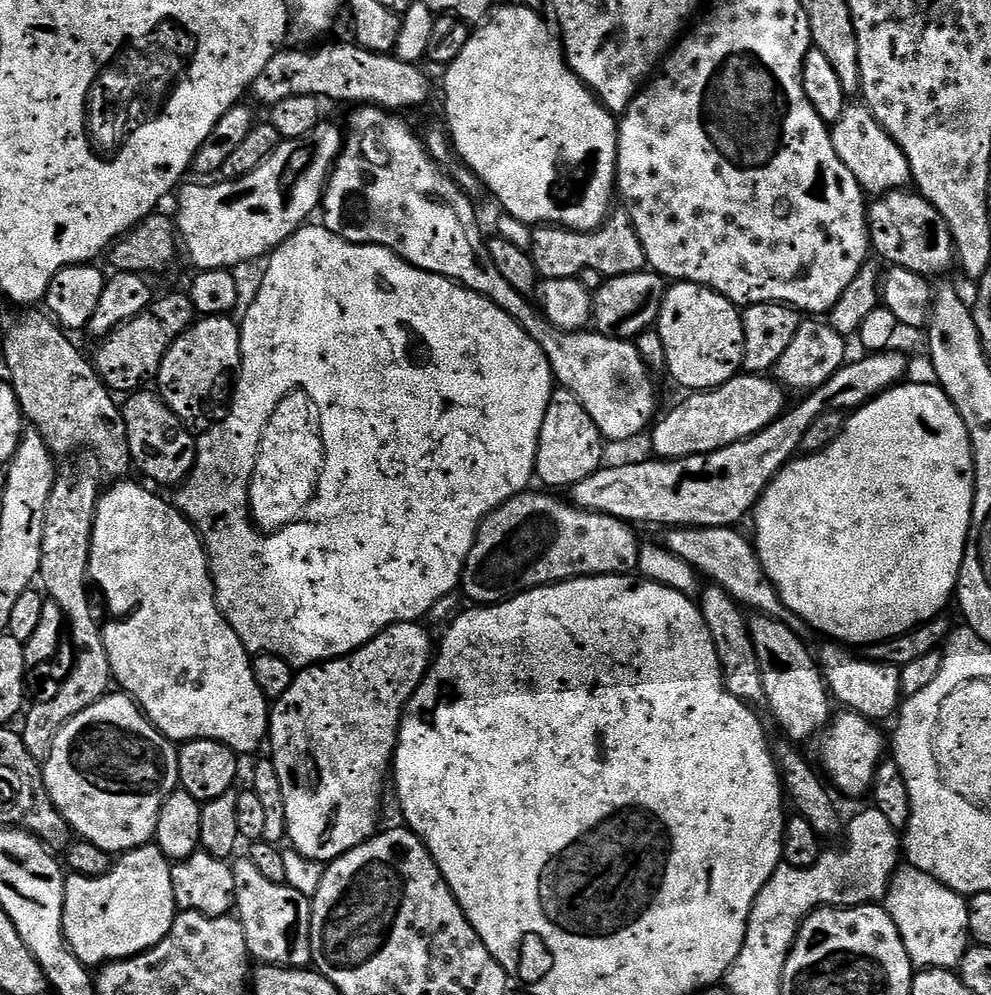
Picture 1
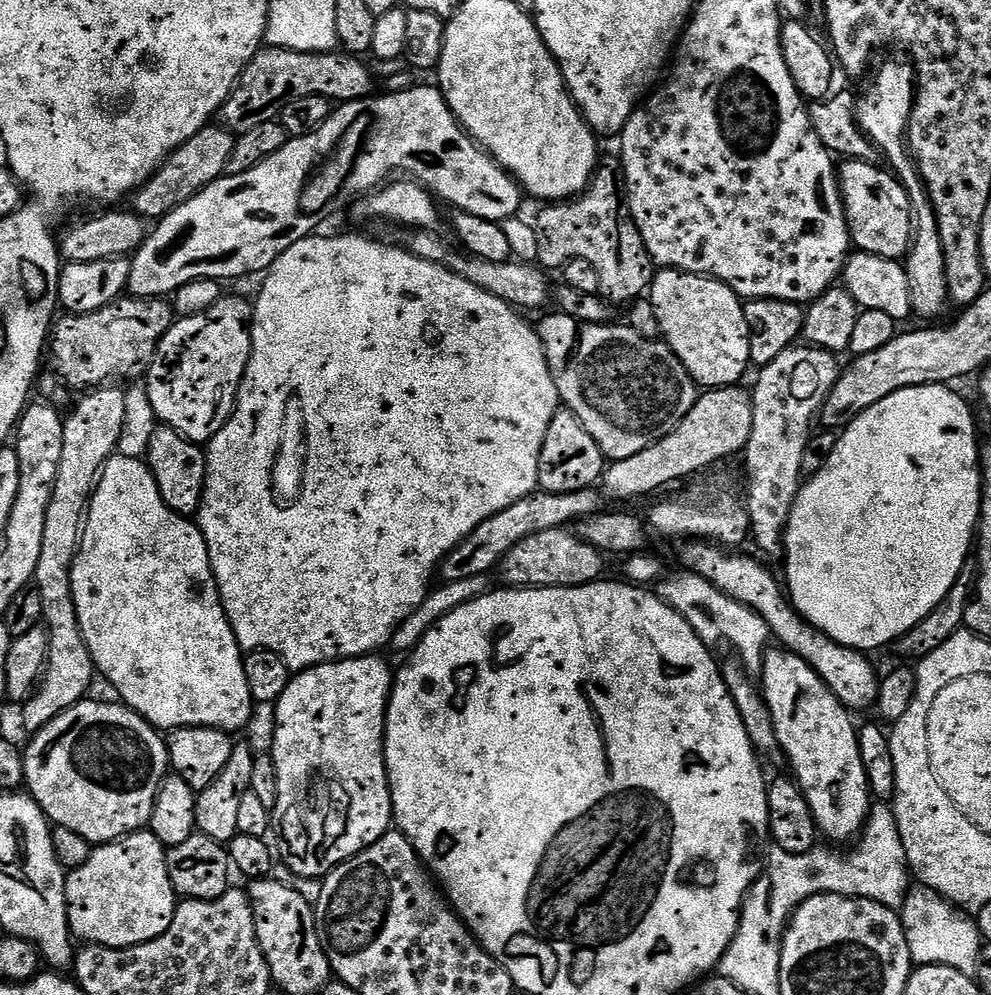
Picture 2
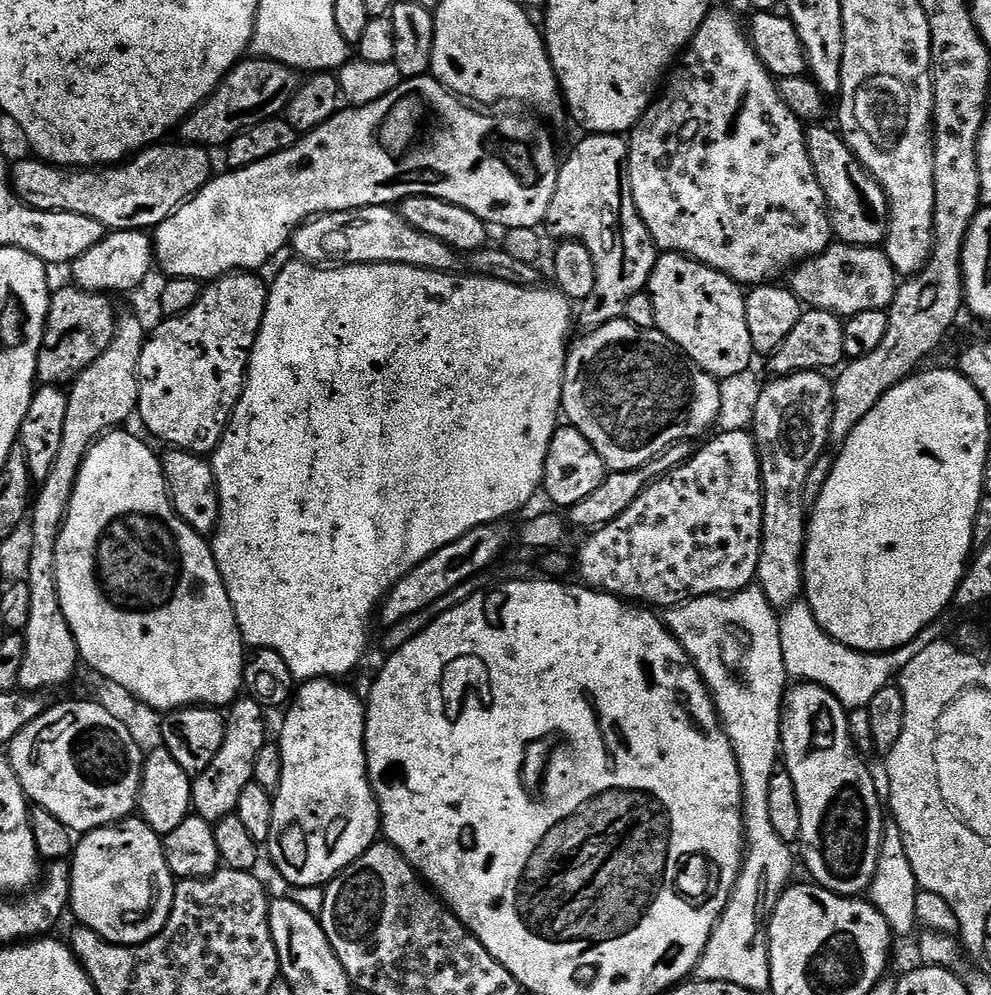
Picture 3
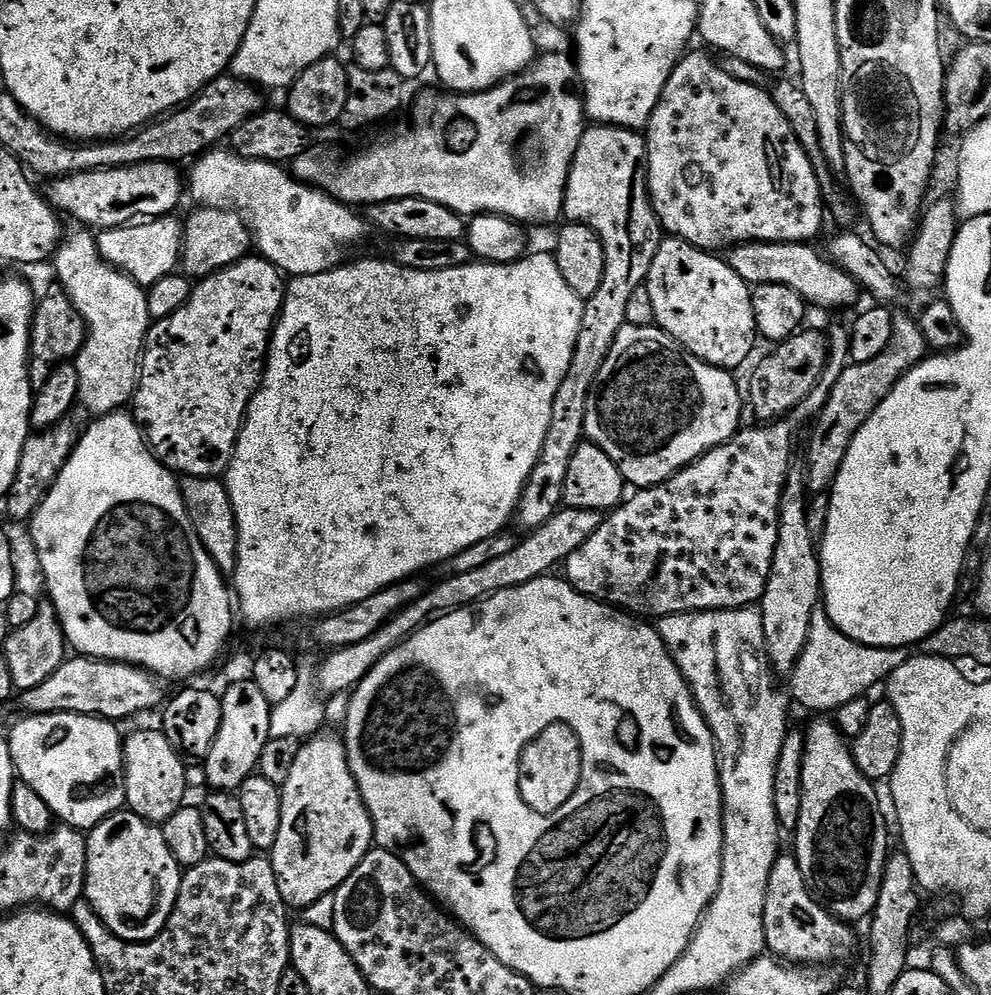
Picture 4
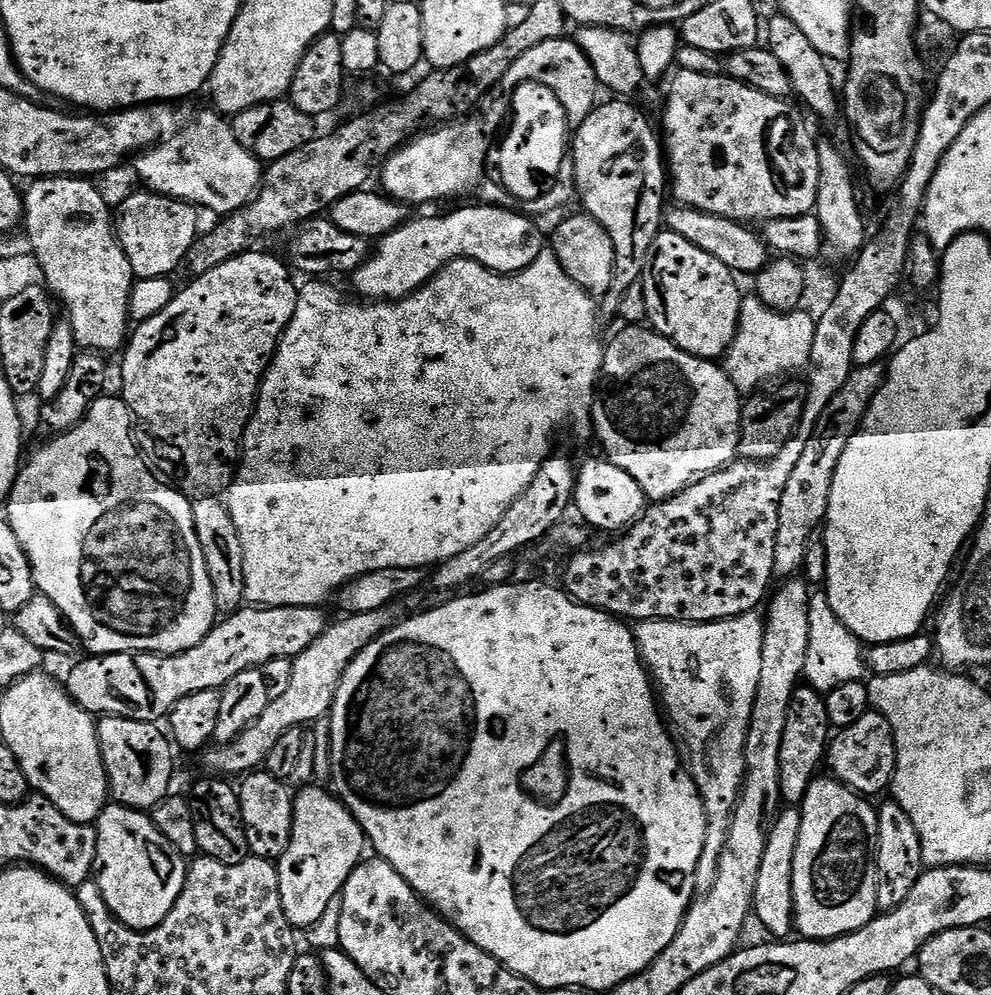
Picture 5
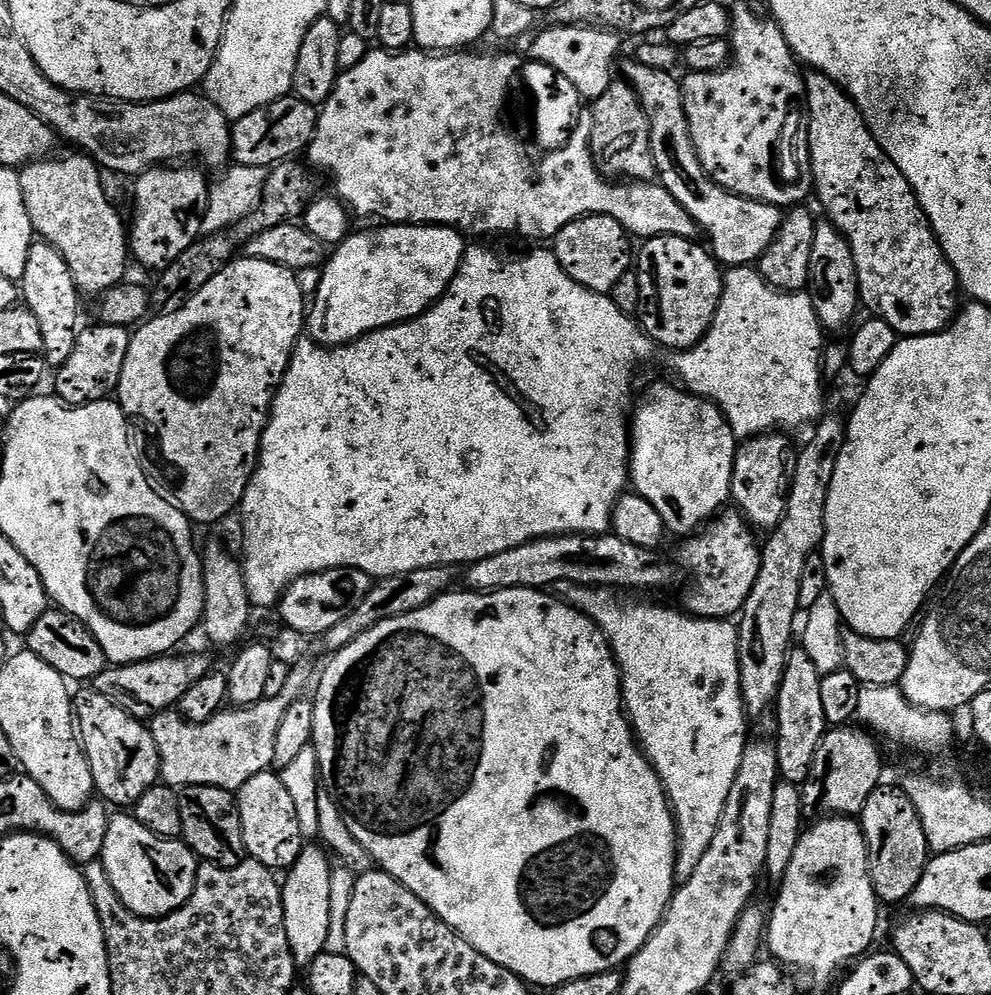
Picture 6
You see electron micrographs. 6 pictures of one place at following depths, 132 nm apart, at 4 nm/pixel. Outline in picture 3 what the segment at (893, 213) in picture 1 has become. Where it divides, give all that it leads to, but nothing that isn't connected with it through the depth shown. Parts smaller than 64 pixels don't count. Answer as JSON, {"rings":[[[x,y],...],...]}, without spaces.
{"rings":[[[812,126],[805,131],[804,141],[806,142],[806,150],[810,154],[810,166],[814,166],[818,186],[822,186],[833,237],[841,244],[851,244],[853,248],[883,245],[884,236],[888,232],[888,199],[882,186],[860,165],[860,159],[848,149],[847,144],[833,129],[832,133],[828,128],[816,127],[820,126]]]}

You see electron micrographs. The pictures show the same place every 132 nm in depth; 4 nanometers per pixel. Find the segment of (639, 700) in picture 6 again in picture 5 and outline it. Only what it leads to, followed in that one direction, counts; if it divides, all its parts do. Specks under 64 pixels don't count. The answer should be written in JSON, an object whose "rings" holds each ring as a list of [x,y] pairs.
{"rings":[[[754,611],[729,620],[714,620],[711,624],[684,624],[681,620],[640,622],[635,625],[634,635],[636,645],[640,648],[640,659],[644,661],[648,675],[652,677],[667,723],[682,741],[686,767],[692,773],[692,781],[700,791],[704,812],[708,816],[708,833],[696,871],[697,889],[705,893],[712,889],[718,878],[718,862],[726,846],[736,801],[740,799],[744,787],[744,747],[754,706],[756,679],[762,666],[764,620],[759,611]]]}

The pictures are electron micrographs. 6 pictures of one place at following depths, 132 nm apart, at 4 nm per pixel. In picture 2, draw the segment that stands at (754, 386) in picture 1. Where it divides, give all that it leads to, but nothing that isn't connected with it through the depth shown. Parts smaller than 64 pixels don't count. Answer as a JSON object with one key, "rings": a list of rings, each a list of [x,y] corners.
{"rings":[[[733,386],[730,388],[714,388],[708,391],[705,391],[703,394],[697,395],[694,406],[690,410],[690,414],[686,414],[686,418],[682,418],[682,422],[678,422],[678,426],[670,433],[666,434],[666,438],[662,438],[658,442],[654,442],[650,446],[646,446],[646,450],[642,450],[639,454],[633,454],[631,458],[622,458],[621,460],[611,461],[605,467],[604,474],[602,477],[602,492],[609,501],[612,500],[638,500],[642,496],[648,496],[651,492],[656,492],[659,488],[664,488],[667,484],[676,484],[679,480],[687,481],[689,478],[687,476],[692,476],[695,472],[700,472],[703,468],[708,468],[711,464],[716,464],[719,460],[724,460],[727,456],[736,456],[739,457],[743,453],[744,447],[748,444],[748,439],[750,438],[750,426],[754,426],[754,410],[752,409],[752,398],[749,392],[749,389],[744,386]]]}

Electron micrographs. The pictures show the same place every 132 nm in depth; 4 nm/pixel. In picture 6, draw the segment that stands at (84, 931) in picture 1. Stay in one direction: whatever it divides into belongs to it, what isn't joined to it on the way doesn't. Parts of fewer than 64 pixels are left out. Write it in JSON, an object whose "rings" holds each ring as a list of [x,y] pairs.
{"rings":[[[131,814],[109,819],[100,860],[106,866],[106,874],[110,874],[110,886],[114,886],[118,898],[139,916],[169,916],[187,902],[196,885],[196,853],[183,839],[167,840],[146,830]]]}

